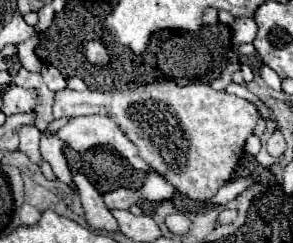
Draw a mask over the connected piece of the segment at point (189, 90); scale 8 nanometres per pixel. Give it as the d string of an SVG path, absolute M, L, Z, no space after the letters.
M172 80L118 92L74 92L64 88L54 96L52 114L54 118L86 114L110 116L138 146L140 156L152 170L168 180L176 192L198 202L210 200L218 188L228 184L244 154L246 138L254 132L256 120L260 118L256 106L244 98L214 90L204 82L178 86Z

